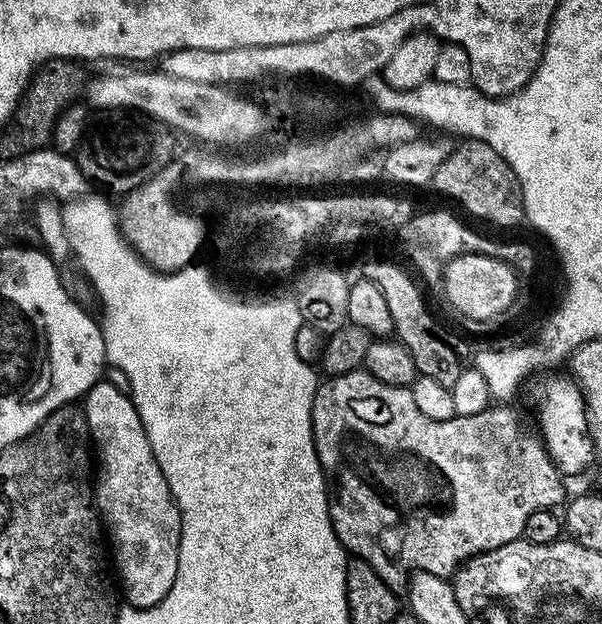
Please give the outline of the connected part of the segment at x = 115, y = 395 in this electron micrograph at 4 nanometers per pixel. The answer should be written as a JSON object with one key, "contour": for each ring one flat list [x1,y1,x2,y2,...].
{"contour":[[103,378,93,384,84,397,90,439,96,449,96,507,112,545,112,568,124,600,126,595,125,603,132,608,151,608,166,597,168,590,172,590,172,582,176,582,182,519,160,470,160,462,156,462,156,454,152,454,152,442,148,442,136,406,121,387,118,389,108,380]]}

